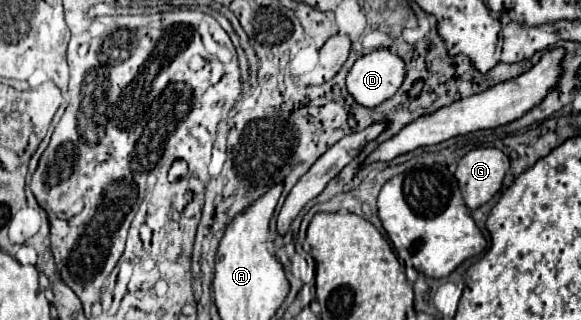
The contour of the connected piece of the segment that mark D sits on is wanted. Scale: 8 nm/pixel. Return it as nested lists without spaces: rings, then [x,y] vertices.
[[[377,49],[355,61],[347,75],[347,89],[363,107],[377,107],[391,99],[405,81],[405,63],[389,49]]]

